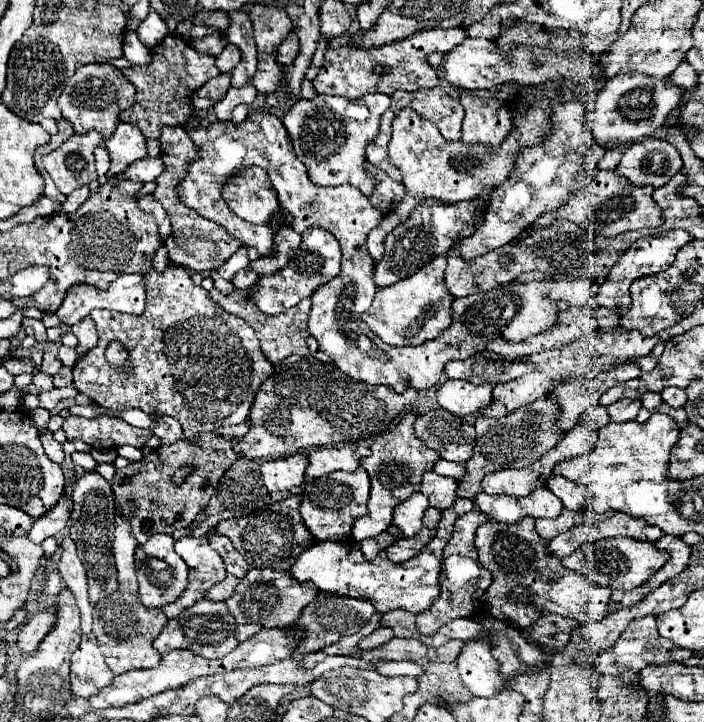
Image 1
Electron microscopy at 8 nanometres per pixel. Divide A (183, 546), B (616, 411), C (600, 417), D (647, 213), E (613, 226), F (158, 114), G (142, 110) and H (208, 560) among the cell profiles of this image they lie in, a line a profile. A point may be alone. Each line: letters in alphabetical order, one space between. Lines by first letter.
A H
B
C
D E
F G

